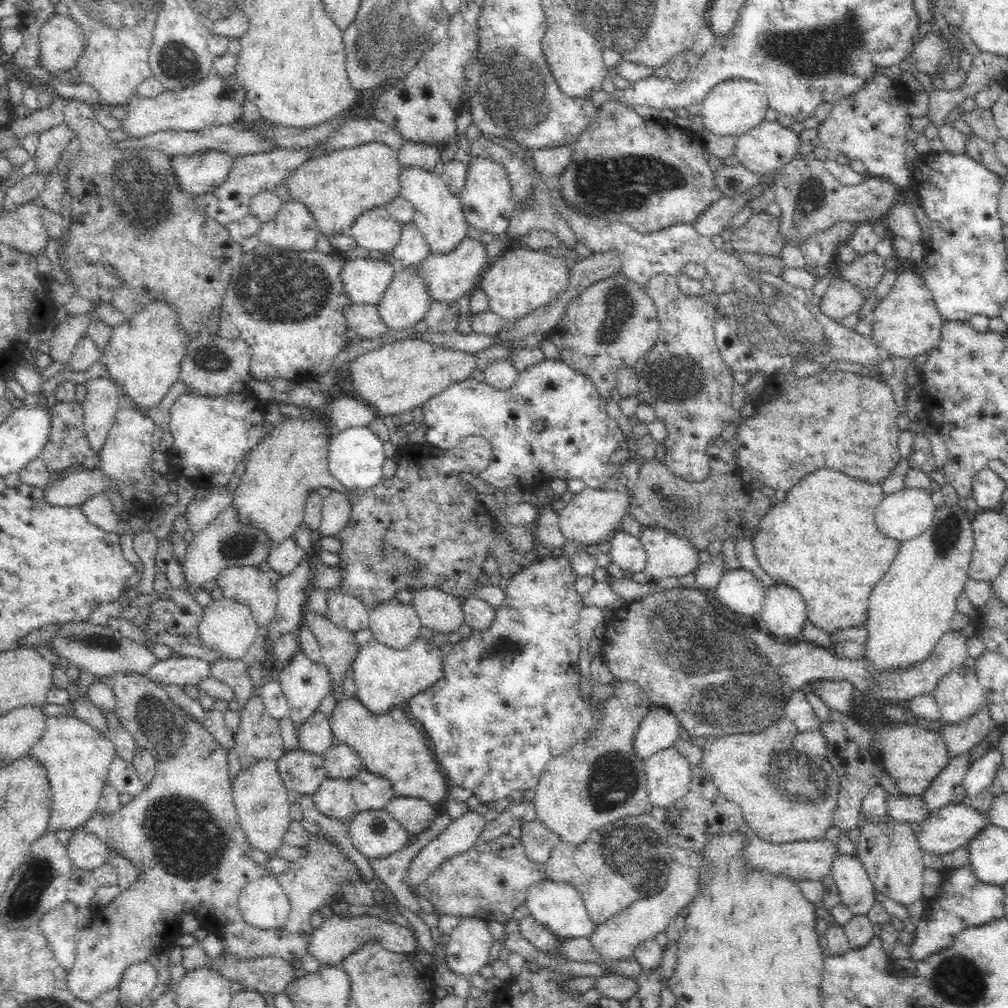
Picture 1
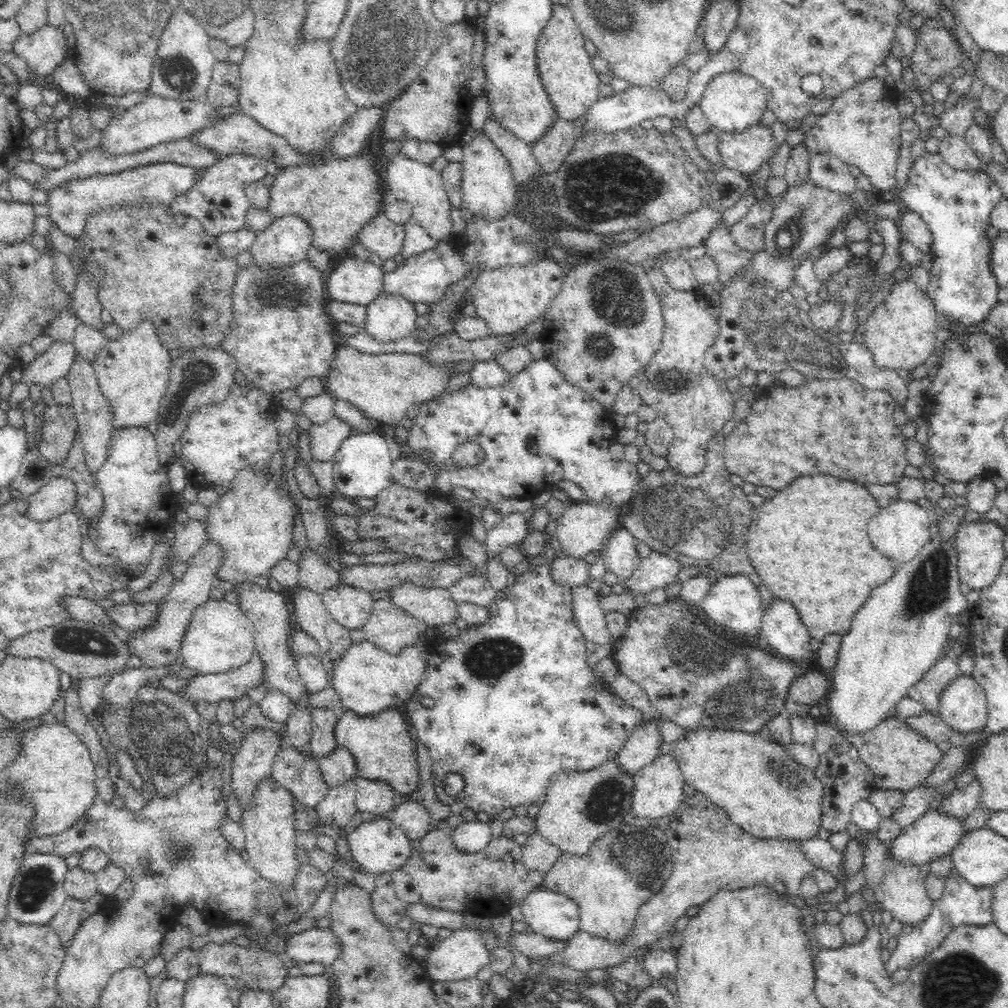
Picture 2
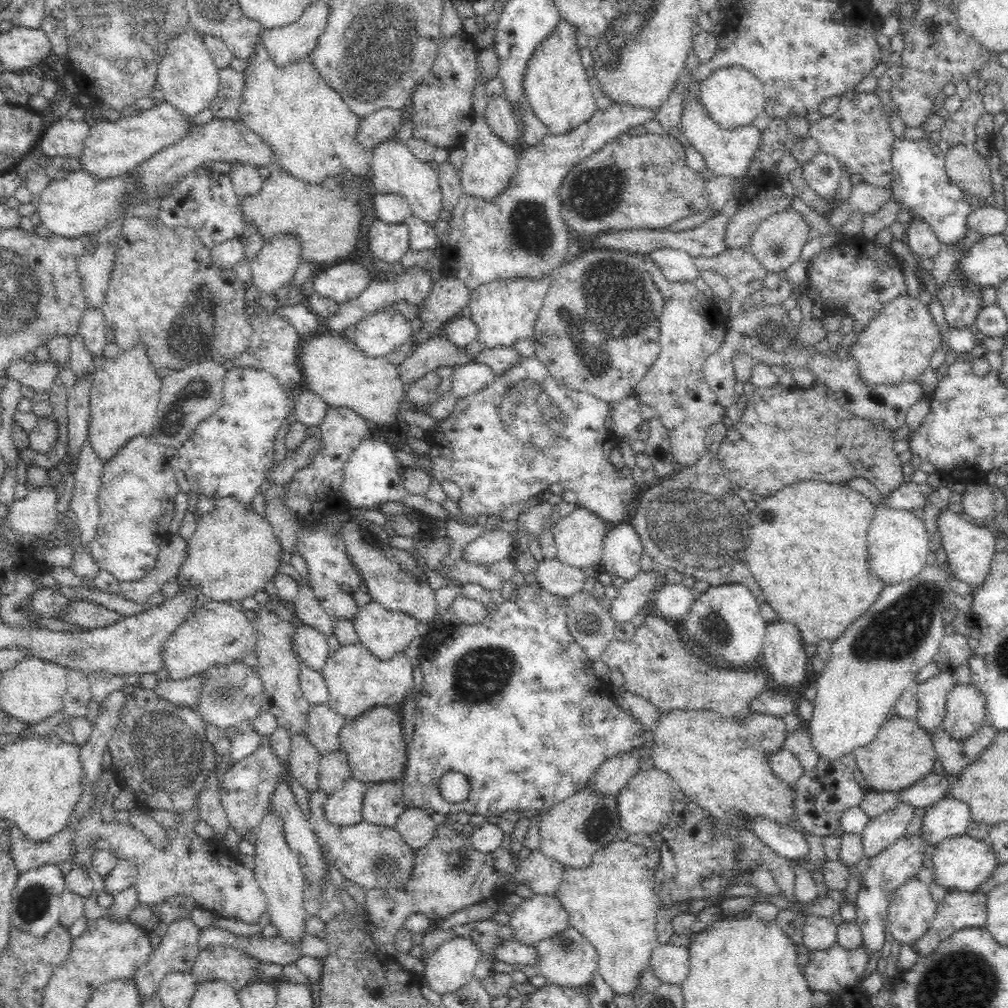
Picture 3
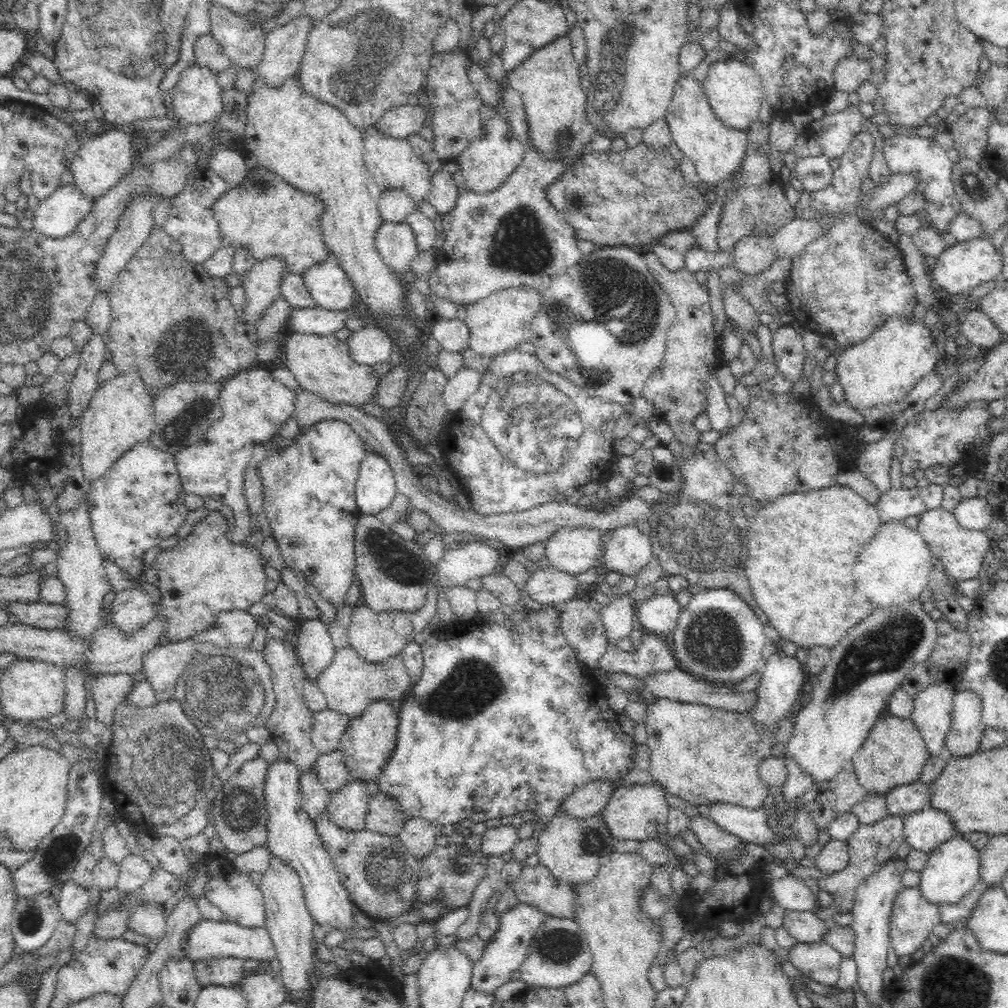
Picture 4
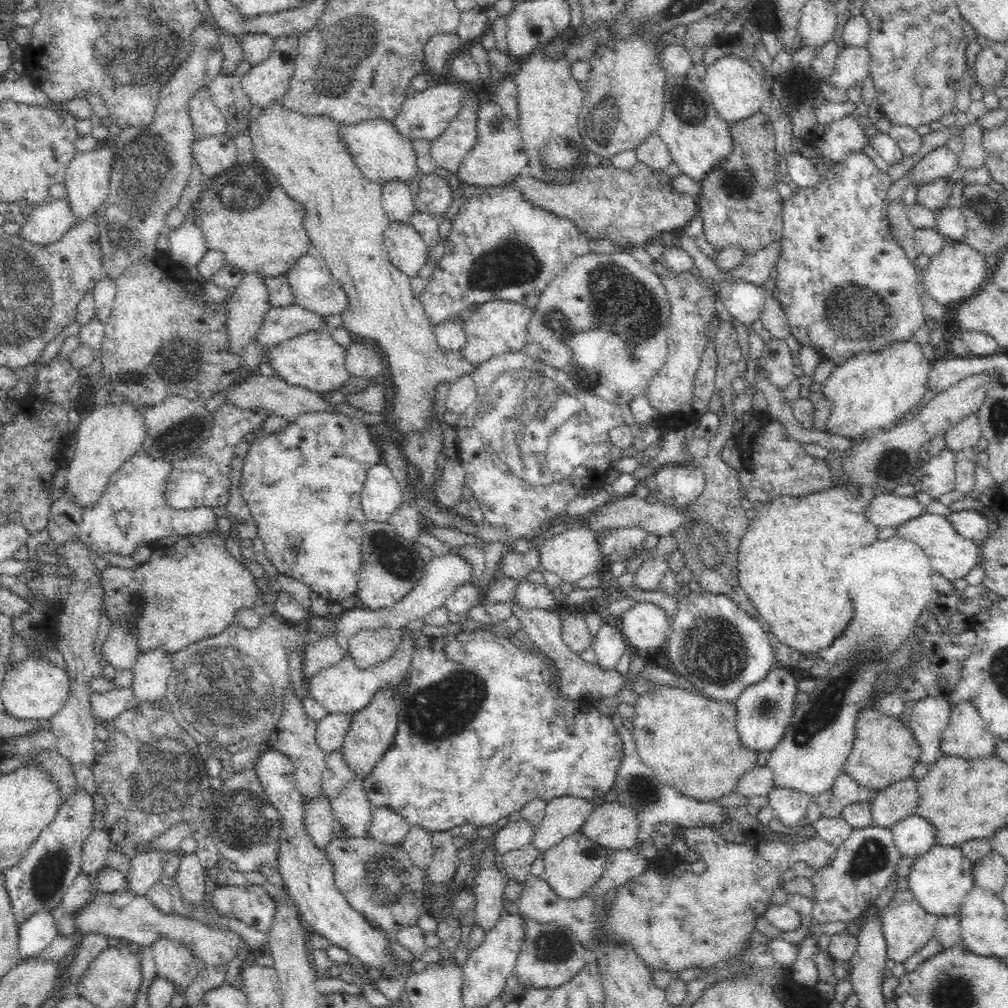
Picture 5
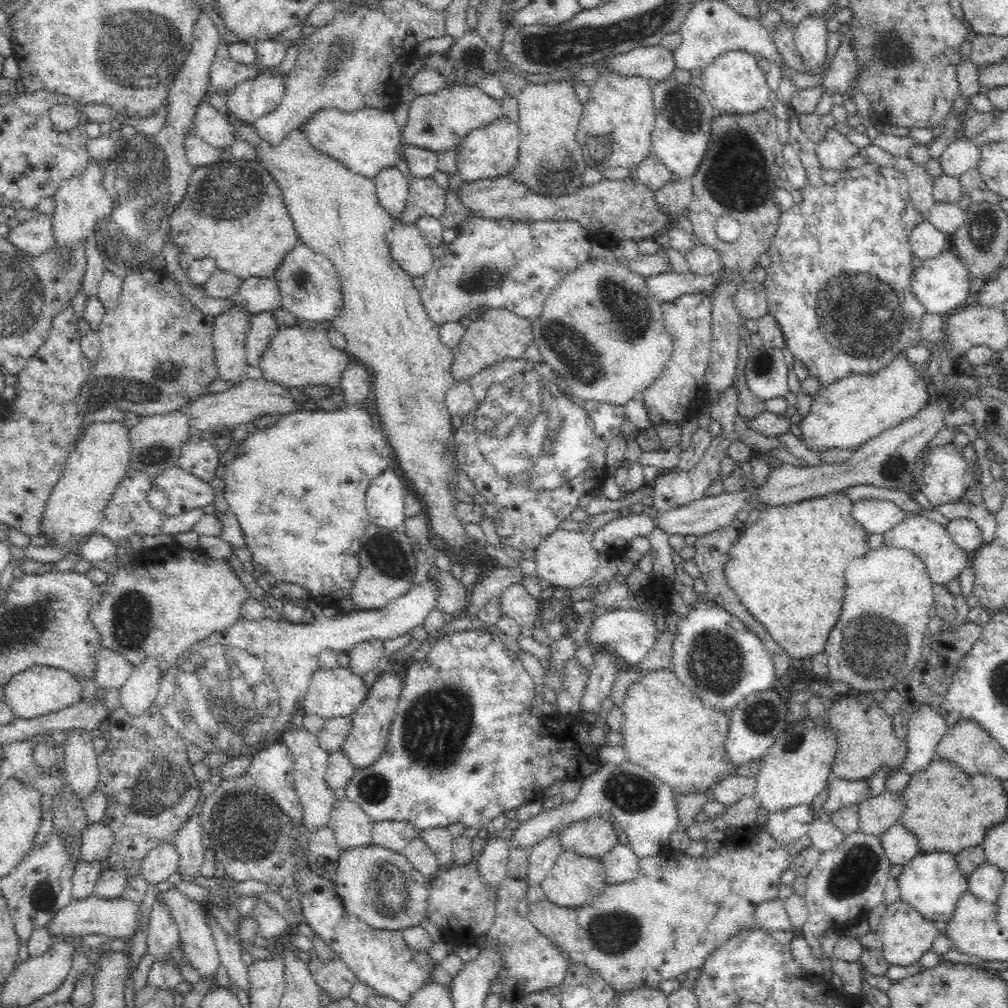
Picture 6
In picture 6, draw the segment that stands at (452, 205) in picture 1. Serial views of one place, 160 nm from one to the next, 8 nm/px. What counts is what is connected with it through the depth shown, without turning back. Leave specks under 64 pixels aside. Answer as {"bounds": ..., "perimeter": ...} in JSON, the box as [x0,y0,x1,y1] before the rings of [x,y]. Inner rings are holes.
{"bounds":[299,107,402,178],"perimeter":[[[328,107],[315,112],[299,129],[305,132],[318,152],[339,160],[350,170],[368,178],[373,178],[385,168],[394,167],[399,160],[402,133],[391,111],[366,107],[354,112],[342,112]]]}

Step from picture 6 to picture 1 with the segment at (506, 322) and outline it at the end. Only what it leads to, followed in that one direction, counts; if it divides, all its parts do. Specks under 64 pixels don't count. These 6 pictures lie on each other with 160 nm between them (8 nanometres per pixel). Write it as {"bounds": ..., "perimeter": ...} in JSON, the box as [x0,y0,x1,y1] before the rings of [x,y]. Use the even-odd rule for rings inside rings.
{"bounds":[478,245,569,321],"perimeter":[[[510,245],[484,270],[478,287],[488,296],[488,311],[514,321],[556,298],[567,287],[569,274],[565,258],[554,255],[553,249],[525,250]]]}

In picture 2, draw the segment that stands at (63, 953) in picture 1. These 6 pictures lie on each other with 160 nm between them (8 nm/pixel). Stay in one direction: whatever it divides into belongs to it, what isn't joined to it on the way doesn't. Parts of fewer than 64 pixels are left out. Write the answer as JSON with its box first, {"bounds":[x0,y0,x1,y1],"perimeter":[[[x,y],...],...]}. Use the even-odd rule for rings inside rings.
{"bounds":[49,898,84,949],"perimeter":[[[68,898],[63,908],[50,920],[49,926],[56,931],[62,945],[68,949],[72,938],[76,936],[76,931],[83,924],[82,915],[84,914],[83,902],[76,898]]]}

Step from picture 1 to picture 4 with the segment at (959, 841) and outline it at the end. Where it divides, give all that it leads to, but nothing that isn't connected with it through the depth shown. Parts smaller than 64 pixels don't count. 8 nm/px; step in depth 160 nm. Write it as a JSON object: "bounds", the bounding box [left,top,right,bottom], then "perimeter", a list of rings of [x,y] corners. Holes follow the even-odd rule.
{"bounds":[851,858,906,1007],"perimeter":[[[890,858],[888,862],[878,866],[876,871],[857,889],[854,898],[854,907],[851,909],[853,922],[851,927],[855,932],[853,959],[857,964],[857,984],[866,998],[880,1007],[884,984],[882,972],[887,967],[886,959],[890,947],[890,916],[894,900],[902,886],[902,876],[906,871],[905,859]]]}

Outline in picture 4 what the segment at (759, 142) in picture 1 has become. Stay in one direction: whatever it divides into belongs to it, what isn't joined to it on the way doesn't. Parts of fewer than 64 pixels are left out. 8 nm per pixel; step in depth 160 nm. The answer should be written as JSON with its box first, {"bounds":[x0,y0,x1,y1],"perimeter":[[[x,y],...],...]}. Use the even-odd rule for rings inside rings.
{"bounds":[664,73,747,187],"perimeter":[[[690,73],[679,76],[664,117],[674,144],[684,157],[691,160],[701,181],[714,187],[725,182],[740,168],[747,149],[745,131],[736,131],[718,119],[709,105],[703,86]]]}

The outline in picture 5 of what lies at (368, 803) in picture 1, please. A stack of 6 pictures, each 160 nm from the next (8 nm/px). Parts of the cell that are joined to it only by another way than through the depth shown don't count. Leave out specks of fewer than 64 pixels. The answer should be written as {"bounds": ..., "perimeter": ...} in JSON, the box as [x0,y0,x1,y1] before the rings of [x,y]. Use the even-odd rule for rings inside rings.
{"bounds":[368,806,411,845],"perimeter":[[[374,806],[371,810],[368,836],[387,845],[400,845],[410,827],[411,824],[391,808]]]}

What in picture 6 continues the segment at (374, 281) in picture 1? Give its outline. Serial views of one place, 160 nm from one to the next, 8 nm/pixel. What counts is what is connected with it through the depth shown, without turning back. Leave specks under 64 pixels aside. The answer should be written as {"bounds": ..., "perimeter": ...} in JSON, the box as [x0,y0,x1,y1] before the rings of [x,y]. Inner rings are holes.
{"bounds":[272,240,343,324],"perimeter":[[[302,240],[282,259],[281,265],[272,277],[276,281],[276,286],[281,294],[281,307],[297,319],[327,324],[342,310],[343,293],[335,266],[324,255],[310,250]]]}

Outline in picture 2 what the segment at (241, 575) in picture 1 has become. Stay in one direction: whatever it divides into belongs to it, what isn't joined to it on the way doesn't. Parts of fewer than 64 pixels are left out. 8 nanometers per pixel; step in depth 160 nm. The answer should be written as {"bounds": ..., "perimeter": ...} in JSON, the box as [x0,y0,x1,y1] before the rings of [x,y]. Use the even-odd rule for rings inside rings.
{"bounds":[234,581,305,702],"perimeter":[[[254,581],[238,582],[234,586],[239,599],[239,607],[253,624],[254,648],[264,663],[264,684],[265,688],[273,688],[283,692],[291,702],[300,700],[304,694],[305,686],[300,679],[297,662],[289,649],[289,635],[295,627],[292,614],[284,603],[284,596],[281,593],[272,591],[269,587],[262,589]]]}

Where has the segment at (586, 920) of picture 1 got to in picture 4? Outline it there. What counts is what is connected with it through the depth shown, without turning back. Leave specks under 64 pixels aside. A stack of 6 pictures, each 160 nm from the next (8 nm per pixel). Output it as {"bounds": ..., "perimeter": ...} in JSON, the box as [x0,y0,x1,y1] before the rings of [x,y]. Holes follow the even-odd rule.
{"bounds":[471,902,550,995],"perimeter":[[[520,902],[508,912],[504,912],[499,918],[499,928],[494,934],[492,942],[485,944],[482,958],[473,964],[471,988],[478,992],[487,992],[493,995],[500,986],[510,981],[514,970],[519,970],[519,966],[526,959],[535,932],[548,918],[550,915]]]}

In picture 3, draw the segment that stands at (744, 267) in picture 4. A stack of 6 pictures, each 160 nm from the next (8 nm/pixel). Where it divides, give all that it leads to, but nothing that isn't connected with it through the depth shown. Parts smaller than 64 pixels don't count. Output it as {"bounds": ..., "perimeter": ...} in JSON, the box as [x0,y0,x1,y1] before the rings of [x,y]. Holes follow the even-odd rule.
{"bounds":[748,206,812,273],"perimeter":[[[790,206],[782,212],[774,212],[758,225],[748,245],[768,273],[783,273],[802,257],[803,246],[812,238],[812,228],[805,220],[806,218]]]}

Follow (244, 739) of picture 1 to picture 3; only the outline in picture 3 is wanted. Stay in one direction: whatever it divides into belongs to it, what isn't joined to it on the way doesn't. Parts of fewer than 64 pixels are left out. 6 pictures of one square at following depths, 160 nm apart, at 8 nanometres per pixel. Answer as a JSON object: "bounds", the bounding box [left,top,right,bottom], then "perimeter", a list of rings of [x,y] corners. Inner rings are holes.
{"bounds":[219,742,282,834],"perimeter":[[[266,742],[258,746],[250,756],[233,764],[220,779],[219,794],[223,809],[227,814],[229,825],[239,834],[252,832],[262,822],[262,816],[269,808],[269,798],[282,772],[281,761],[276,757],[272,747]]]}

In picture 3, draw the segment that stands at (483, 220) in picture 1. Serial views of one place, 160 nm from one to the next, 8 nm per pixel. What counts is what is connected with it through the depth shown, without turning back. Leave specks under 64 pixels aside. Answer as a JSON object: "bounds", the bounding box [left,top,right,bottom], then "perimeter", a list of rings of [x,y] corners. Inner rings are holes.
{"bounds":[459,115,519,202],"perimeter":[[[479,115],[473,117],[470,130],[466,132],[460,146],[466,150],[463,165],[459,170],[464,195],[474,196],[487,202],[496,201],[511,182],[511,176],[517,169],[519,151],[496,136],[490,129],[486,117]]]}

